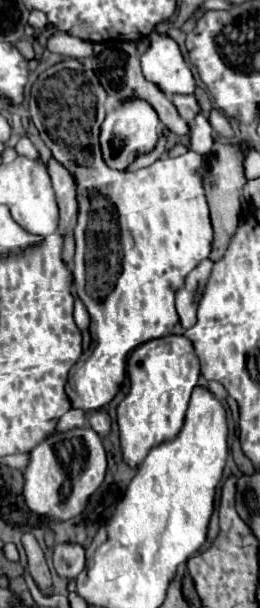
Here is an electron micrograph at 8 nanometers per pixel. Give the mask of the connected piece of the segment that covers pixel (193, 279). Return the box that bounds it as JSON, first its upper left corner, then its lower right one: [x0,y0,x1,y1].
[177,258,213,328]

